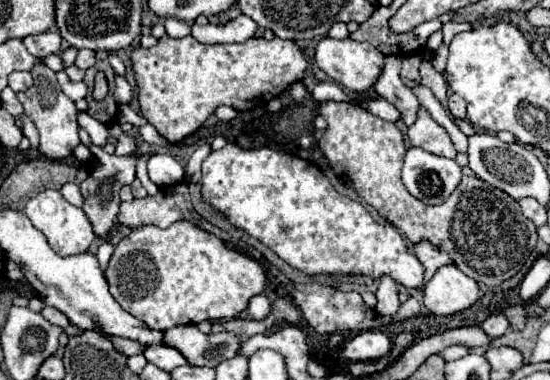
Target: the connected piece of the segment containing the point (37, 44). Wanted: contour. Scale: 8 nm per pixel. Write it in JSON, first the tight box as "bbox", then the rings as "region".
{"bbox":[23,31,61,57],"region":[[[45,31],[45,33],[39,33],[39,35],[31,35],[31,37],[25,37],[23,39],[27,51],[35,57],[49,57],[53,53],[59,53],[61,51],[61,35],[57,31]]]}

